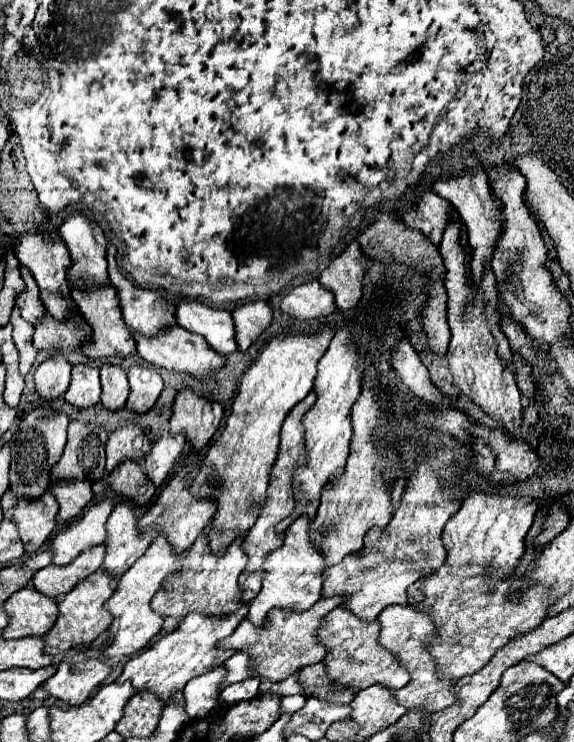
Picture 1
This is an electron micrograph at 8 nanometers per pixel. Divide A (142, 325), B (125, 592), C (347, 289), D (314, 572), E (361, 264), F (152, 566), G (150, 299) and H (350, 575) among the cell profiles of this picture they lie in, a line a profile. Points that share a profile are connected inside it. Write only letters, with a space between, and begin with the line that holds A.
A G
B F
C E
D
H

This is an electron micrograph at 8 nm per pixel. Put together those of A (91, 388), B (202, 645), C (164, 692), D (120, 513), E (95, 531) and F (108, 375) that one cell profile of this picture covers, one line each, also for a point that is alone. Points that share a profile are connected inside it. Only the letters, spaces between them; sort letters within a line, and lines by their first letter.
A
B C
D
E
F

